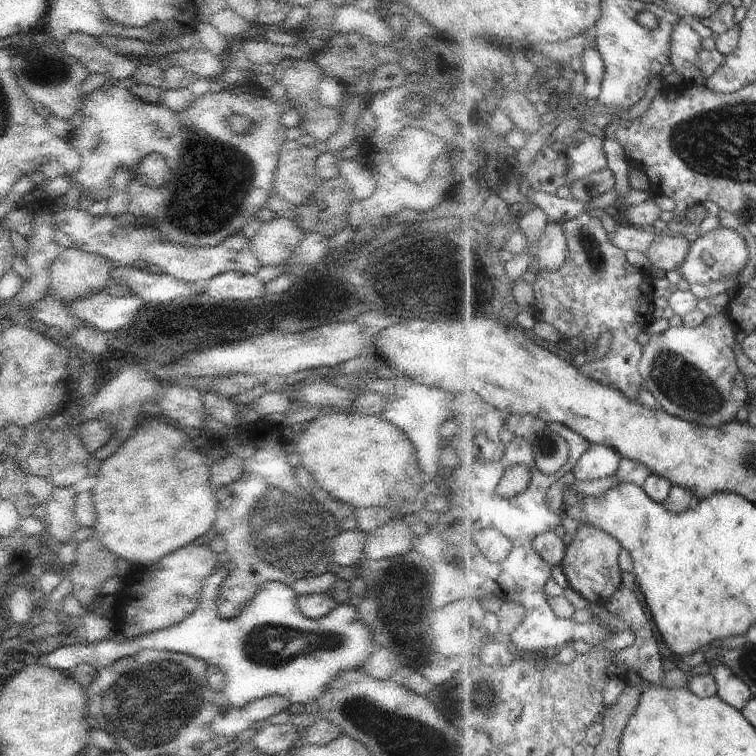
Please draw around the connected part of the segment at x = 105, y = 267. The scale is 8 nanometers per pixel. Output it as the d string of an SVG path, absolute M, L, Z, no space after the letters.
M72 245L69 248L62 248L50 270L52 293L63 301L92 296L102 291L102 288L112 279L110 274L114 272L114 268L112 262L104 256L74 248Z

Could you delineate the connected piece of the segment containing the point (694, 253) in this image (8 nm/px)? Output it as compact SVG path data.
M720 226L708 234L696 235L691 243L690 254L678 269L681 278L687 280L690 285L716 283L724 278L737 276L750 264L748 240L738 230Z

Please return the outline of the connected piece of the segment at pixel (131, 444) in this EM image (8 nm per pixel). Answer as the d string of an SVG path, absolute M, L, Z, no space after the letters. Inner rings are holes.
M156 414L156 418L148 420L145 424L139 426L106 460L101 462L98 476L96 476L97 484L91 490L92 500L96 510L98 522L94 526L94 536L100 538L106 545L110 552L114 552L118 557L125 558L135 567L146 567L158 560L162 560L164 556L178 550L180 547L191 543L194 539L202 536L215 524L217 517L217 500L215 497L214 487L211 484L211 463L204 453L200 452L198 448L194 448L194 439L190 438L186 432L182 431L182 426L173 422L160 421L160 416Z

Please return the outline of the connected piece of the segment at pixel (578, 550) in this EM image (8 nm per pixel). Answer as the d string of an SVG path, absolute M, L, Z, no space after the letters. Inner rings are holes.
M583 521L574 532L575 538L567 546L566 558L562 564L567 570L571 587L588 601L604 604L623 586L621 555L625 549L624 545L609 532L596 528L586 521Z

